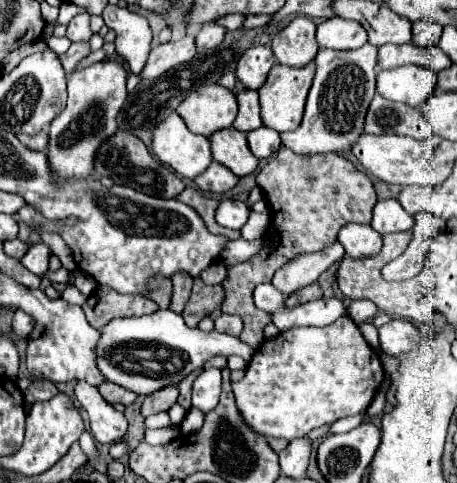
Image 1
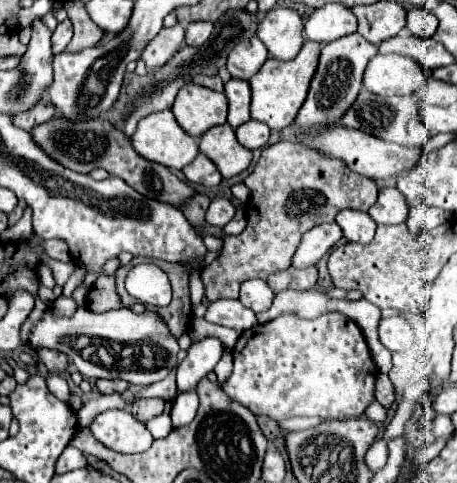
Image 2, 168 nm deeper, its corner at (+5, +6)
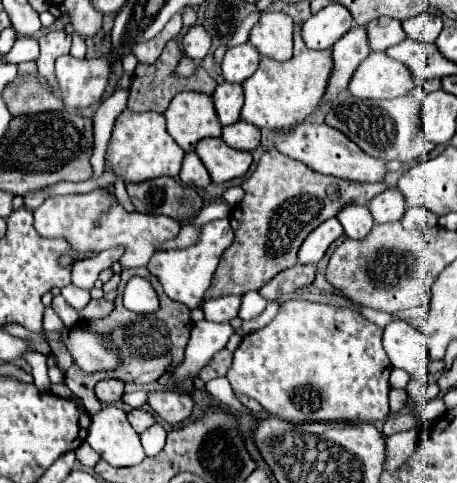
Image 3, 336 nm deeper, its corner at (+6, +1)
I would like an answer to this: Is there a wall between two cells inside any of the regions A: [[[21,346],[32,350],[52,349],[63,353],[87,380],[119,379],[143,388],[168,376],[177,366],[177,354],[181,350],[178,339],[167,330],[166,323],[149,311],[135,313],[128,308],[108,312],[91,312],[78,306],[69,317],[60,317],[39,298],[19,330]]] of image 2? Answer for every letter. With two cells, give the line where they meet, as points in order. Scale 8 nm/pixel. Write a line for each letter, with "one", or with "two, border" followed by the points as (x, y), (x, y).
A: one

